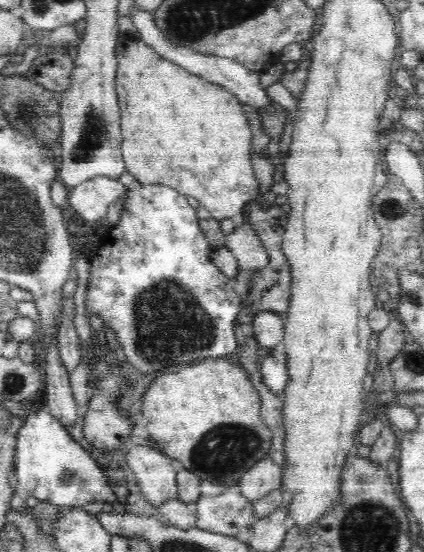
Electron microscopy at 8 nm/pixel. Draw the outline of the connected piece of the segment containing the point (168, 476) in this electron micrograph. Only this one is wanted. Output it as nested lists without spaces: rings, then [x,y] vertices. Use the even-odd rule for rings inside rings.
[[[150,445],[132,446],[127,450],[127,463],[144,497],[156,508],[178,497],[177,464],[173,458]]]

